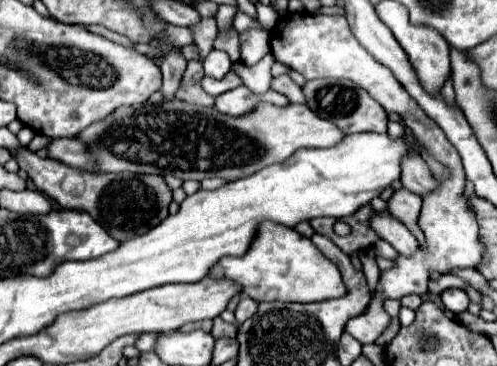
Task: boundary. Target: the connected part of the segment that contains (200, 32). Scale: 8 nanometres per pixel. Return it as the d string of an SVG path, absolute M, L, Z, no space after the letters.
M200 17L198 25L190 27L192 35L194 35L194 43L200 49L200 61L208 55L208 51L212 49L212 43L216 39L216 19L214 17Z

